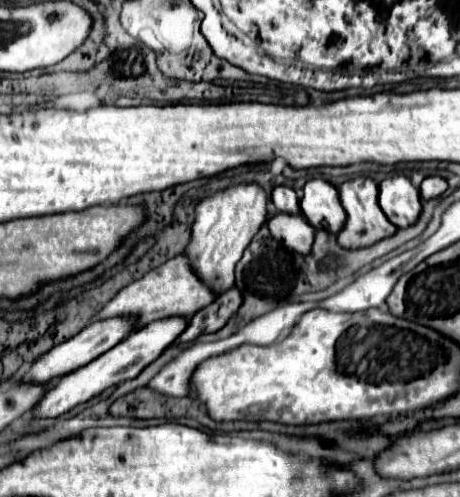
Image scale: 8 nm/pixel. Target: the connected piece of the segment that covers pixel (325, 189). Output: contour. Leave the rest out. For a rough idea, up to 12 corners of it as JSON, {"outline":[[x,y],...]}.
{"outline":[[324,179],[304,185],[300,209],[316,229],[344,227],[338,189]]}

